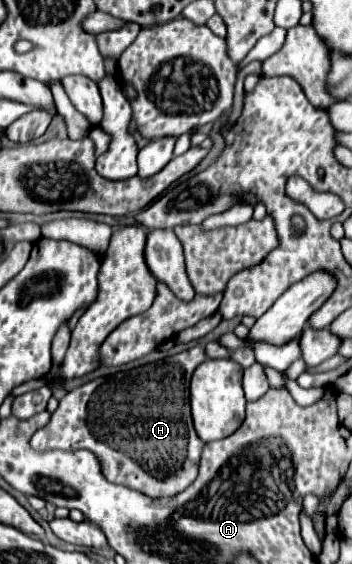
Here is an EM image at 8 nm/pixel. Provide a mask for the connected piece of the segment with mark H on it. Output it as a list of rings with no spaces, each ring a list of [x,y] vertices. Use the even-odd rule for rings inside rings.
[[[192,347],[168,359],[148,363],[138,369],[130,369],[128,373],[116,373],[110,377],[98,377],[88,381],[72,391],[68,391],[58,409],[52,413],[50,421],[32,435],[30,445],[38,451],[48,449],[88,449],[101,462],[105,477],[118,485],[132,487],[152,499],[170,497],[184,491],[198,475],[198,461],[204,443],[196,435],[190,419],[190,377],[194,369],[206,359],[202,347]]]

